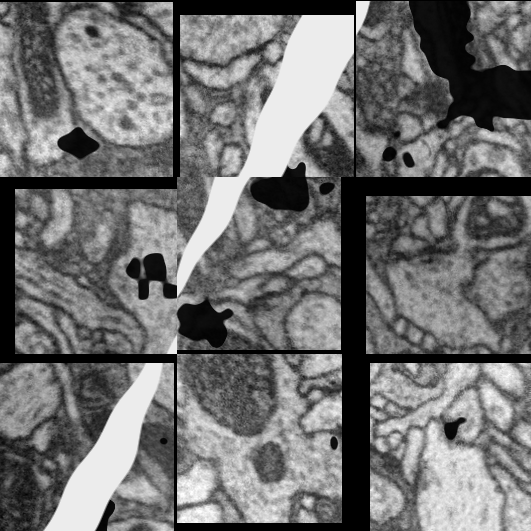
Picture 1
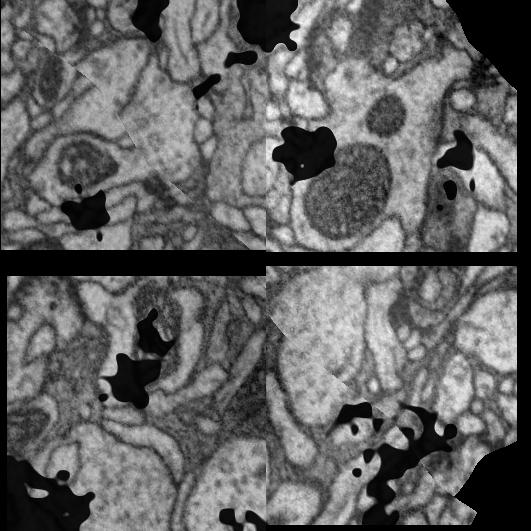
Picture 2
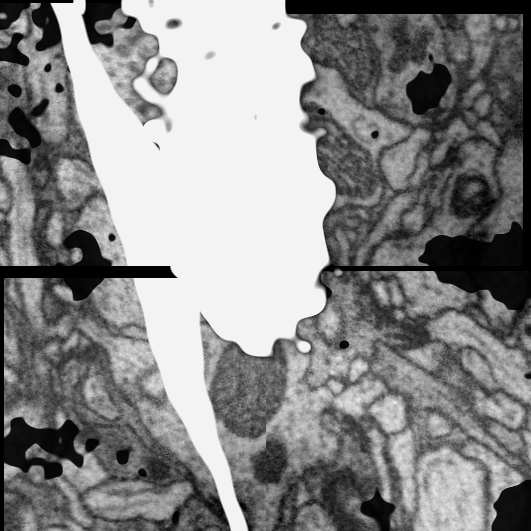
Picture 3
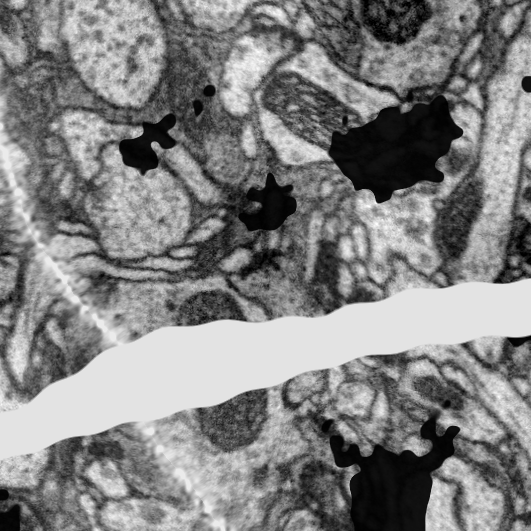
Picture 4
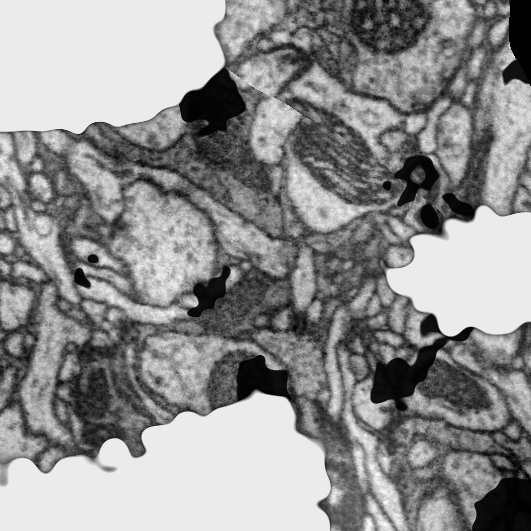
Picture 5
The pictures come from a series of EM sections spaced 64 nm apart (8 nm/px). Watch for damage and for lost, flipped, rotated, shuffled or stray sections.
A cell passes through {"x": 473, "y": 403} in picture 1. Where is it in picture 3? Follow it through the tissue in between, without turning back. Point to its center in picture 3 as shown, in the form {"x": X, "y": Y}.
{"x": 438, "y": 425}

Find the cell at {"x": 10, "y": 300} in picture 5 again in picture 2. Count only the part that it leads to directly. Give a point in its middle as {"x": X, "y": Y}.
{"x": 455, "y": 392}

